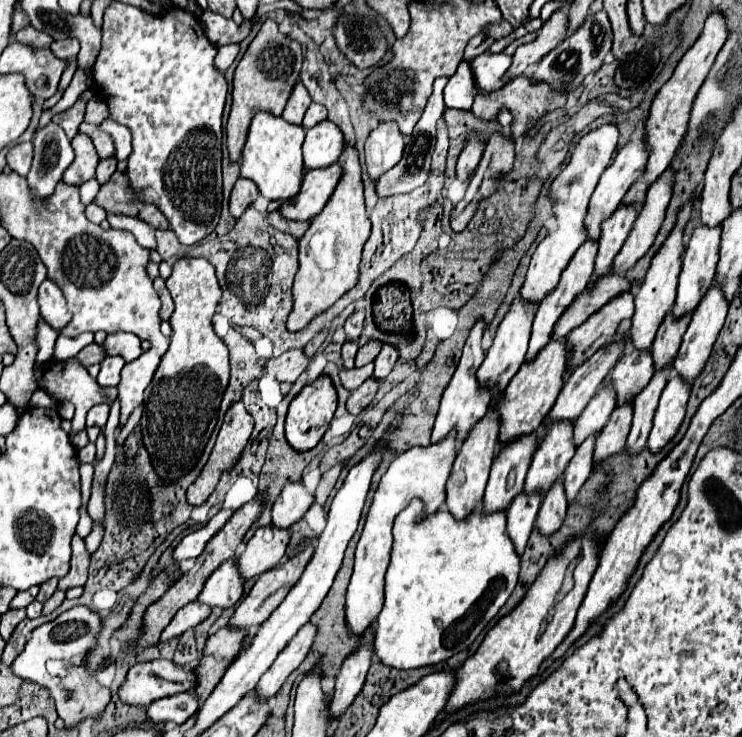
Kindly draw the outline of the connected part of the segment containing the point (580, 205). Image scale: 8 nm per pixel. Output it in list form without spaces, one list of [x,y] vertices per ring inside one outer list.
[[[602,125],[596,131],[590,131],[584,135],[578,145],[572,151],[570,163],[564,165],[564,171],[552,181],[550,185],[550,197],[554,199],[554,215],[558,219],[558,229],[554,233],[548,233],[548,237],[536,247],[530,269],[526,275],[526,281],[520,289],[522,301],[528,301],[532,305],[540,305],[546,295],[554,291],[554,287],[560,281],[562,271],[578,251],[578,247],[584,243],[584,213],[588,211],[588,201],[592,197],[592,189],[598,185],[600,175],[604,169],[610,165],[614,153],[616,153],[616,143],[618,143],[618,129],[616,125]]]

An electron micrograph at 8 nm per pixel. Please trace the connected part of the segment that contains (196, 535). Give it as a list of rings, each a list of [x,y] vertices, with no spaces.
[[[220,509],[202,529],[196,529],[196,531],[190,531],[182,541],[180,545],[174,549],[174,559],[176,561],[184,561],[184,559],[196,559],[206,543],[226,525],[226,521],[232,517],[234,509]]]

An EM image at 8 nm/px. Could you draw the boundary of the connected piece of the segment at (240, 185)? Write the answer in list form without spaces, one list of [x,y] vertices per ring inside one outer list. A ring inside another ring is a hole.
[[[238,179],[230,195],[230,215],[234,219],[240,219],[242,213],[256,201],[256,197],[258,197],[256,185],[252,185],[252,181],[248,179]]]

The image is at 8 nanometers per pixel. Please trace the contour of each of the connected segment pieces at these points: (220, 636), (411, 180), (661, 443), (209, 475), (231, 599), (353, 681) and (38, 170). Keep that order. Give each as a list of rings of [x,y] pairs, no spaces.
[[[226,625],[208,637],[204,653],[200,657],[200,665],[196,667],[196,673],[200,673],[200,685],[196,685],[194,691],[202,701],[204,697],[208,697],[208,693],[212,693],[216,681],[220,681],[224,671],[238,657],[246,633],[246,629],[234,629]]]
[[[440,77],[434,81],[434,91],[424,107],[424,113],[412,133],[412,143],[408,143],[408,147],[404,149],[404,155],[400,159],[400,163],[392,169],[392,171],[386,171],[378,181],[376,181],[376,195],[380,199],[384,197],[390,197],[390,195],[398,195],[398,193],[408,193],[416,187],[422,187],[428,177],[430,177],[430,157],[432,157],[432,149],[434,149],[434,143],[436,143],[436,127],[438,127],[438,121],[442,119],[442,113],[446,109],[444,105],[444,99],[442,99],[442,89],[444,85],[448,83],[446,77]]]
[[[670,377],[666,383],[654,421],[652,421],[652,431],[648,435],[648,449],[650,453],[660,453],[672,437],[678,433],[684,413],[686,413],[686,403],[690,397],[690,385],[684,385],[680,377]]]
[[[238,401],[236,405],[232,405],[232,409],[228,409],[228,413],[226,413],[226,417],[224,417],[224,423],[222,423],[222,429],[220,429],[220,433],[218,433],[216,445],[214,445],[214,449],[212,449],[212,455],[210,455],[206,467],[202,469],[200,477],[196,479],[196,483],[192,483],[190,489],[188,489],[188,493],[186,493],[190,505],[202,505],[202,503],[214,493],[214,489],[216,489],[216,485],[218,485],[222,473],[224,473],[226,469],[232,469],[232,467],[238,463],[238,459],[242,457],[242,451],[244,451],[244,447],[246,447],[246,443],[248,443],[248,439],[250,439],[252,429],[254,429],[254,419],[252,419],[252,415],[244,409],[242,401]]]
[[[236,557],[224,561],[206,581],[200,599],[212,607],[234,607],[244,595],[244,577]]]
[[[362,641],[360,649],[344,661],[344,665],[336,677],[336,689],[334,689],[332,701],[328,705],[328,713],[332,719],[338,719],[352,705],[356,695],[362,691],[372,657],[374,657],[372,641]]]
[[[52,123],[42,131],[36,131],[32,143],[34,161],[26,179],[34,199],[46,201],[74,161],[74,153],[70,141],[64,137],[64,131]]]

